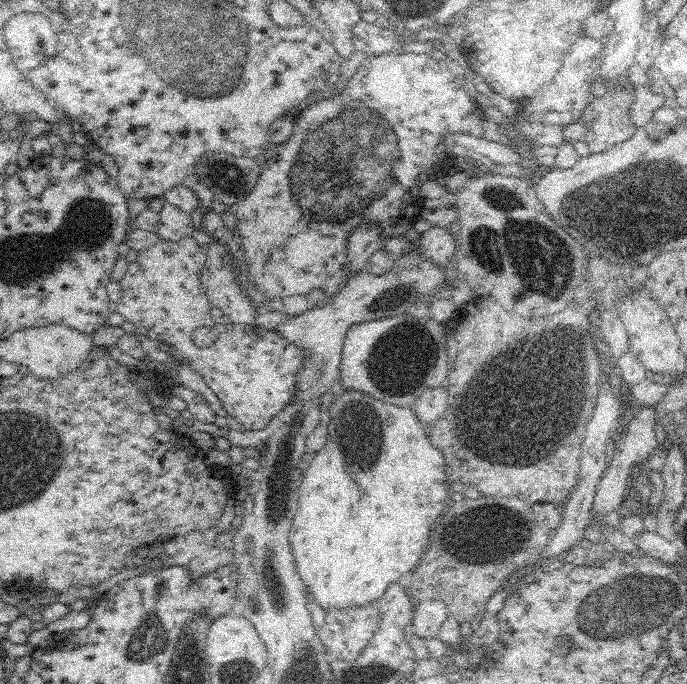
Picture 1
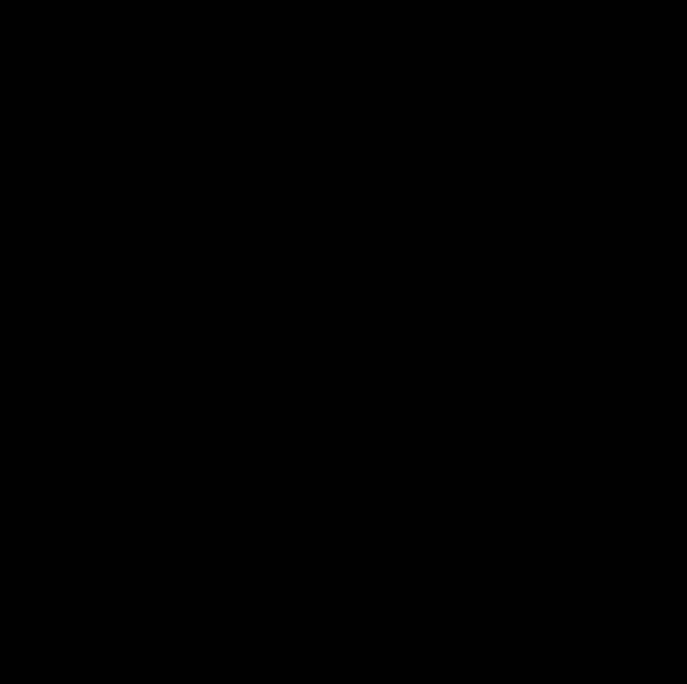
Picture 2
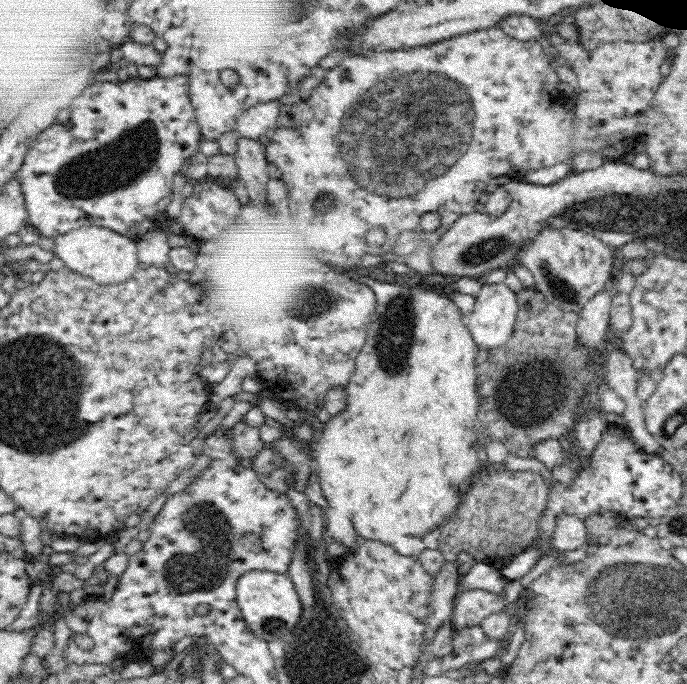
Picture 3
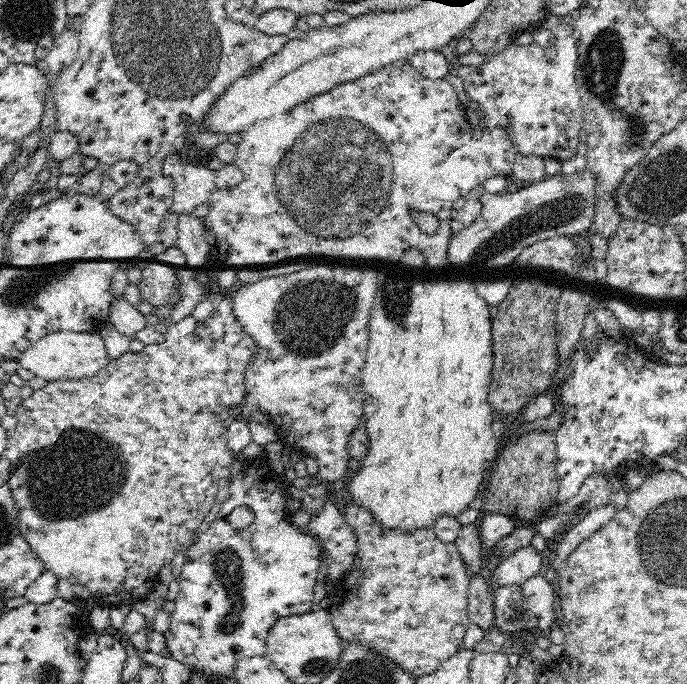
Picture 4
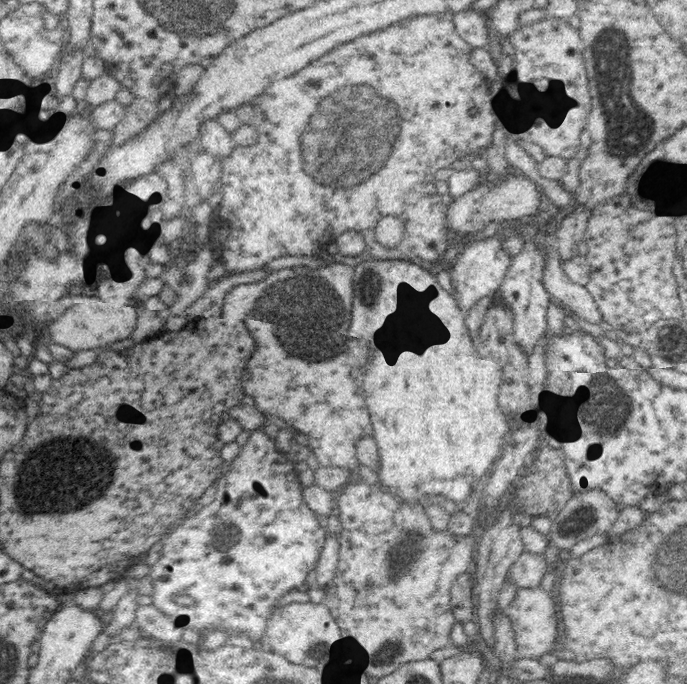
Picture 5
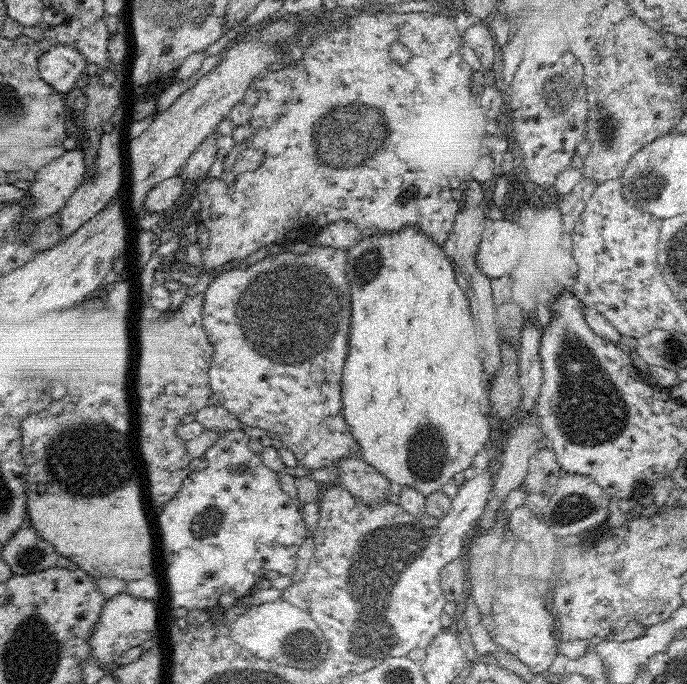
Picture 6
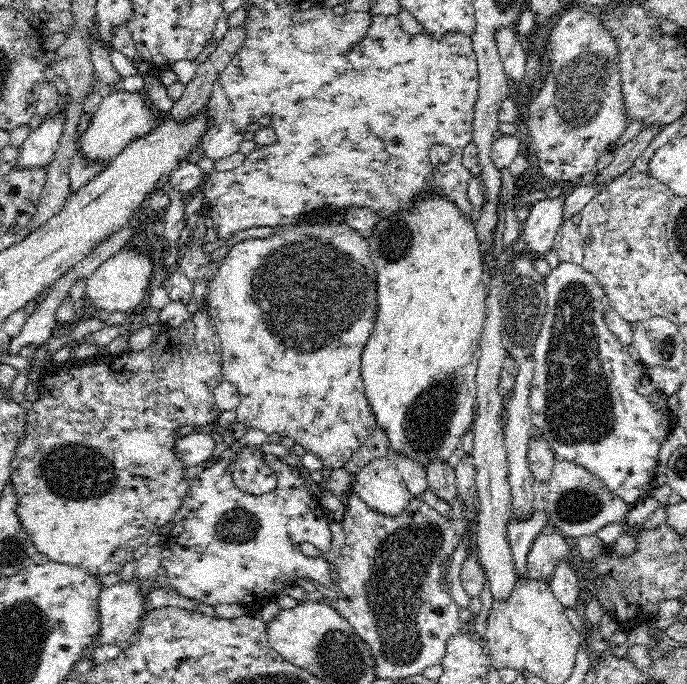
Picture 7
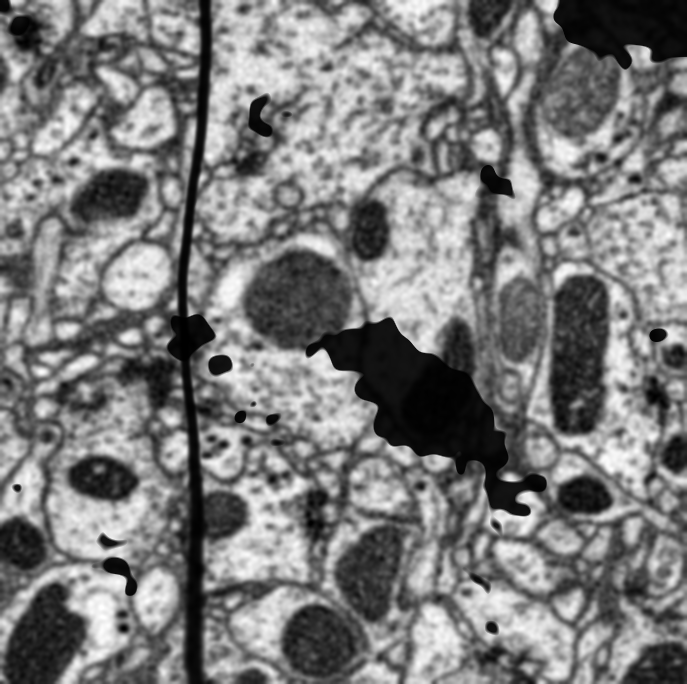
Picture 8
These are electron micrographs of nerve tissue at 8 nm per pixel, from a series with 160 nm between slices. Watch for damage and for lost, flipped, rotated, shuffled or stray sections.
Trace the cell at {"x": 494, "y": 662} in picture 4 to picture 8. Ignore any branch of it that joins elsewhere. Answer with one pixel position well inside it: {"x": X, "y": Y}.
{"x": 438, "y": 649}

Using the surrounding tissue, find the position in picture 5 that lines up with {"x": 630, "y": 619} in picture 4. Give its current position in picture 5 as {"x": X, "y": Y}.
{"x": 623, "y": 636}

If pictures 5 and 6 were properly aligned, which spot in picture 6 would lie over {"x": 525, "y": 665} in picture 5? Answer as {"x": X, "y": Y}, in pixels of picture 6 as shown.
{"x": 511, "y": 657}

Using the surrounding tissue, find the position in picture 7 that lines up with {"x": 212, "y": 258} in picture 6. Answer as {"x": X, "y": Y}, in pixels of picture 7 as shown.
{"x": 226, "y": 240}

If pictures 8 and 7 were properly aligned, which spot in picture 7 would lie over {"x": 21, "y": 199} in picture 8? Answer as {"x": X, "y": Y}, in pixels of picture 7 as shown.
{"x": 18, "y": 196}

